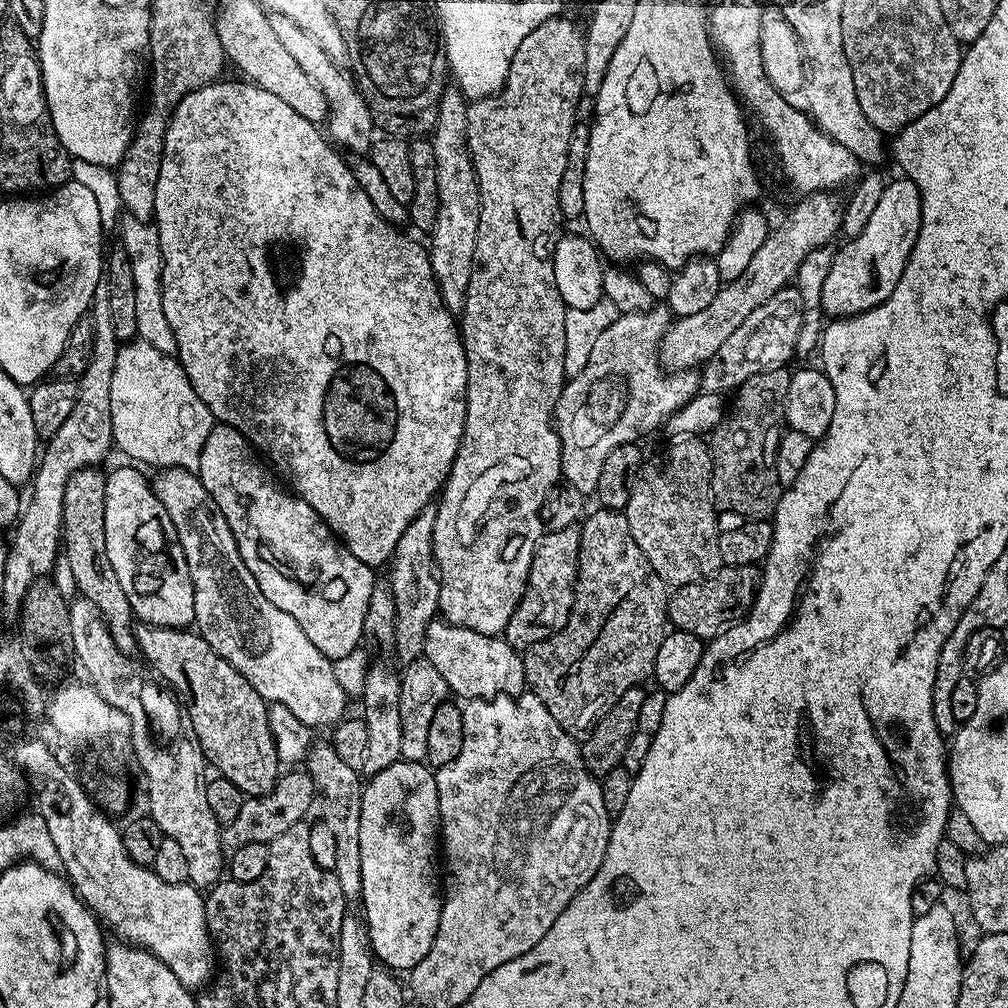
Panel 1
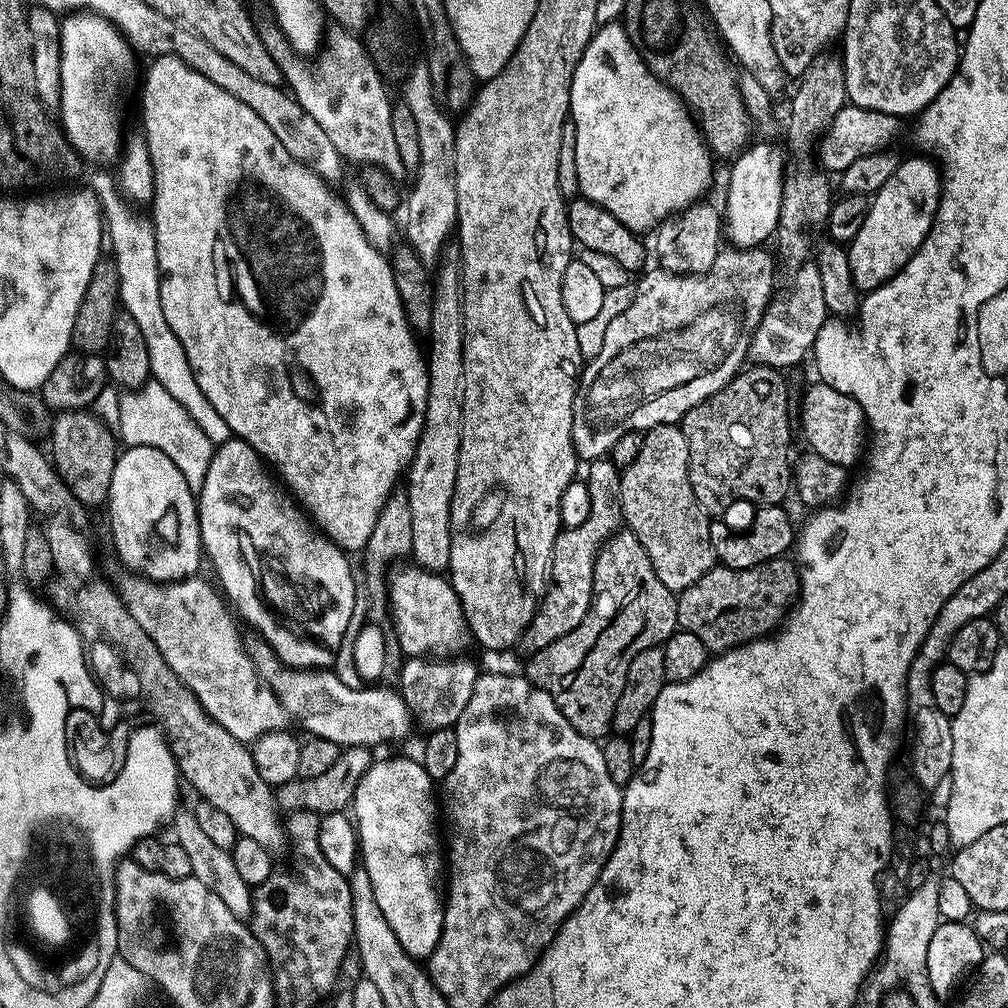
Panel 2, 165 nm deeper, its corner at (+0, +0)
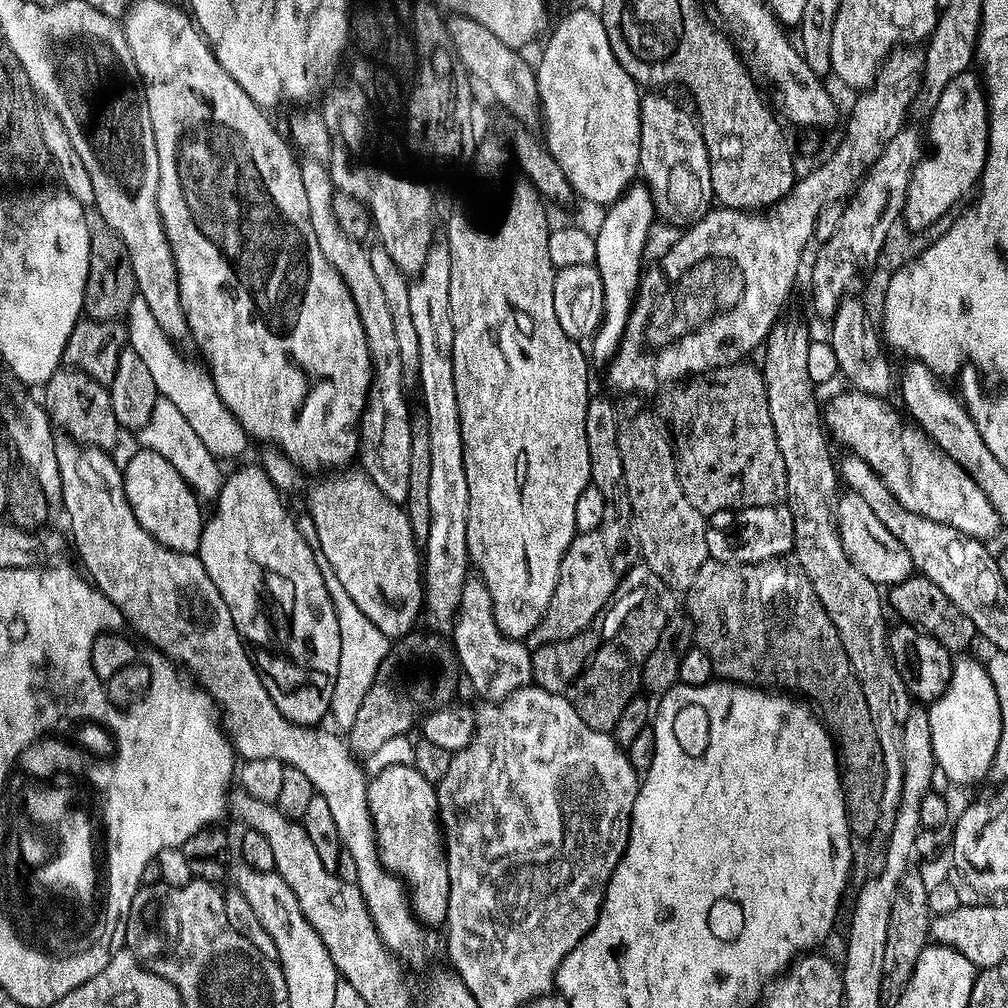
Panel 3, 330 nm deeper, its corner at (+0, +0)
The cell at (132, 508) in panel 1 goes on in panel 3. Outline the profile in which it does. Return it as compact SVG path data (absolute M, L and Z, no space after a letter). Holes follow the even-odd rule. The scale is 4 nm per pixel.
M148 448L136 450L122 471L130 510L134 510L134 518L138 518L142 530L170 550L199 553L206 516L200 513L201 501L197 500L182 474L178 474L162 454L154 454Z

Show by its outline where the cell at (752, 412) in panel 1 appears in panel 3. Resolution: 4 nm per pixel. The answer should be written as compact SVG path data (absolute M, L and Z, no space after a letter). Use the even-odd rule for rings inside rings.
M733 362L707 374L677 382L655 397L654 411L664 421L674 449L676 477L690 506L708 518L727 508L765 508L771 504L779 505L788 498L786 466L778 450L774 422L770 422L764 373L757 365L755 368L752 364L744 363L748 362Z

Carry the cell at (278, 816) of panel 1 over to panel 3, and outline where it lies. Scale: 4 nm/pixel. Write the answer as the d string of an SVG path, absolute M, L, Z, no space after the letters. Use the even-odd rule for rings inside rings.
M413 630L399 637L382 666L378 666L376 683L366 690L366 698L362 698L358 714L354 714L354 726L346 732L353 756L366 758L390 742L390 738L408 736L421 717L457 699L462 673L451 639L431 630L420 631Z

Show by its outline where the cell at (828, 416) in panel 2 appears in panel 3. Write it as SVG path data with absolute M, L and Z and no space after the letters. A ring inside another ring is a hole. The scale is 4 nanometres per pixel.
M847 390L840 392L822 408L822 424L827 435L835 439L851 455L862 458L886 484L886 490L914 514L954 526L967 536L981 542L991 541L996 531L1001 531L999 515L990 499L968 476L958 461L944 455L915 423L904 424L905 417L888 405L887 399L865 392Z

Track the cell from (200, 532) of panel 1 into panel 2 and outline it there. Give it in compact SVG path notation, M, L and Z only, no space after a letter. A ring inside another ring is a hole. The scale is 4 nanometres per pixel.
M265 640L247 641L246 651L254 662L261 680L282 702L289 717L305 728L309 737L329 739L341 746L353 748L359 744L377 746L391 740L404 740L412 732L414 717L395 687L361 686L351 688L332 670L290 668L276 657Z

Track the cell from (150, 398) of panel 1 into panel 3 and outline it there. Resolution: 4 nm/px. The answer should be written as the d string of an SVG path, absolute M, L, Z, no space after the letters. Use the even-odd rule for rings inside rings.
M163 398L156 399L154 410L150 414L150 422L146 422L146 426L140 428L138 439L140 448L148 448L154 454L162 454L162 458L166 458L166 462L170 462L170 466L174 466L174 470L182 474L182 478L188 483L197 500L215 501L220 493L220 487L224 485L224 476L222 471L220 472L221 465L216 457L210 454L210 450L202 446L202 441L199 440L198 434L194 434L190 422L182 418L182 414L170 401Z

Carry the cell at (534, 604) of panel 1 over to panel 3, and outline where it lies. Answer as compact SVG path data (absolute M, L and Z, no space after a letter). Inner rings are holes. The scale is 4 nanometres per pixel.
M596 395L589 399L586 406L586 450L590 450L592 475L590 482L602 490L602 498L606 498L606 511L602 513L602 522L598 522L594 530L579 533L570 542L562 558L550 606L546 606L538 626L534 626L534 630L530 630L526 637L529 649L574 638L574 634L591 626L615 596L620 577L641 559L640 547L632 529L632 511L626 490L626 474L622 470L622 454L618 454L621 422L615 417L615 408L611 399L608 401L606 397Z

